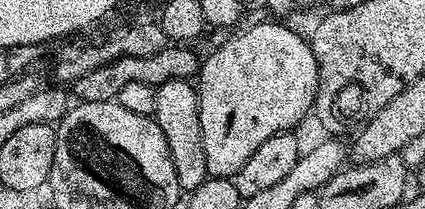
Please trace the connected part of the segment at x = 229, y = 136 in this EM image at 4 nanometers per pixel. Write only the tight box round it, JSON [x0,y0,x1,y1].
[198,22,318,178]

